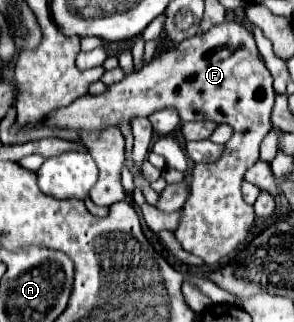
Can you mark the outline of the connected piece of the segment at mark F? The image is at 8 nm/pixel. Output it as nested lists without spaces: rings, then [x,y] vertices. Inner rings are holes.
[[[225,21],[221,25],[211,27],[205,33],[199,33],[191,39],[181,41],[173,49],[159,53],[155,59],[151,59],[139,73],[127,75],[123,81],[113,83],[107,93],[103,95],[83,95],[75,99],[69,107],[57,109],[47,115],[43,123],[57,125],[57,127],[69,127],[73,131],[87,129],[87,131],[99,131],[107,125],[117,125],[119,121],[129,121],[135,115],[149,117],[155,111],[173,107],[181,121],[215,121],[215,123],[227,123],[233,127],[231,139],[225,143],[225,153],[221,155],[221,161],[213,161],[209,165],[193,165],[191,169],[191,181],[189,181],[189,197],[181,211],[181,225],[175,231],[175,237],[181,241],[183,249],[201,257],[207,265],[217,265],[221,257],[231,253],[253,227],[253,207],[247,205],[241,197],[241,183],[245,171],[259,159],[259,145],[263,137],[271,131],[271,109],[273,109],[273,77],[269,69],[265,67],[265,61],[255,45],[255,39],[251,31],[247,31],[241,23]]]

